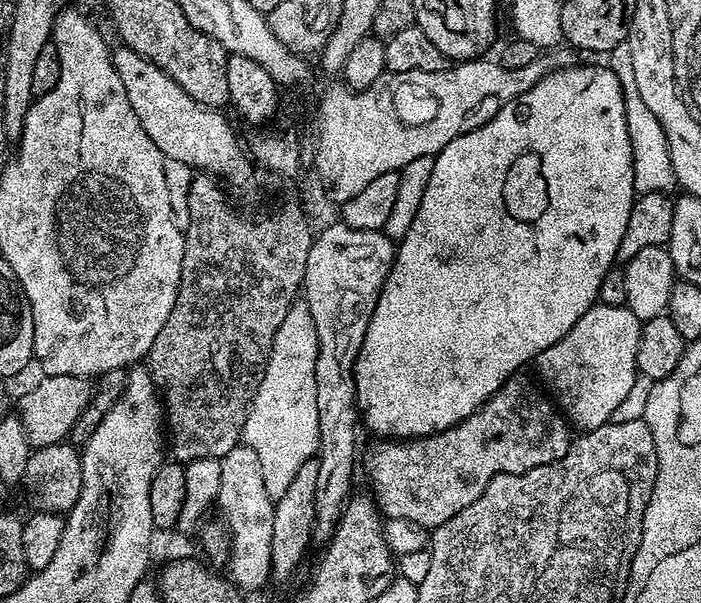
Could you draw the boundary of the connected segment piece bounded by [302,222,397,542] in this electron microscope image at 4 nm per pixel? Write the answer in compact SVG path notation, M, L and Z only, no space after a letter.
M337 222L329 228L324 228L315 233L312 245L310 246L310 254L306 258L306 274L304 275L304 283L302 285L302 300L307 304L310 310L310 318L314 318L314 330L318 334L318 362L316 363L316 385L318 386L318 434L320 435L320 451L318 459L320 469L318 470L318 482L314 491L314 514L316 521L312 523L312 536L320 539L321 542L331 540L332 535L336 533L336 528L340 524L340 519L344 513L344 506L348 503L353 495L352 489L352 471L356 468L356 424L358 428L358 409L356 406L356 359L362 350L362 342L366 338L366 330L370 326L370 318L374 314L374 306L380 297L380 291L387 280L390 270L392 269L392 261L396 259L397 245L387 236L384 231L375 232L374 230L354 230L349 224Z

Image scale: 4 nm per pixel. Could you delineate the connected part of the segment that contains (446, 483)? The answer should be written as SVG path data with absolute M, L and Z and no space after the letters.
M513 374L478 411L446 430L433 436L373 443L376 482L370 492L376 495L383 515L389 520L406 518L406 522L434 530L470 506L474 498L482 498L482 490L498 474L522 474L562 458L570 443L570 424L541 392L524 374Z

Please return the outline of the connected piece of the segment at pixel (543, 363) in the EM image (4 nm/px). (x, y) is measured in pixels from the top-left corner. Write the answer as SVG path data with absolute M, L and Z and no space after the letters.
M597 302L593 304L590 310L586 310L586 314L582 314L582 318L578 318L578 322L574 322L572 329L570 329L570 331L561 340L559 340L557 344L550 346L542 355L538 357L538 365L540 364L540 376L546 383L548 383L549 389L547 388L547 391L554 397L559 411L563 413L563 415L567 417L567 419L571 421L575 427L577 424L577 429L589 432L598 426L609 423L609 421L617 415L615 412L627 402L628 395L631 394L632 387L636 384L636 378L638 379L636 359L638 358L638 342L640 340L641 325L641 320L639 320L639 318L637 318L637 316L635 316L627 306L621 306L619 304L601 304Z

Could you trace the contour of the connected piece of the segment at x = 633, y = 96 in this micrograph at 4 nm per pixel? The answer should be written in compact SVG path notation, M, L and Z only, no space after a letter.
M628 43L614 46L614 50L607 53L606 60L622 86L624 105L626 106L626 130L630 134L636 191L640 194L646 192L671 193L673 191L671 188L675 189L677 182L674 178L674 166L670 166L670 146L666 146L666 134L662 131L662 125L658 123L658 118L654 118L653 112L647 108L646 102L642 102L642 98L638 94L638 85L634 82L634 70L630 63Z

